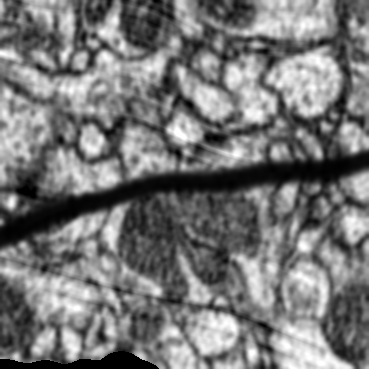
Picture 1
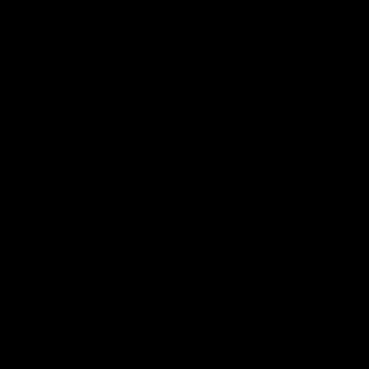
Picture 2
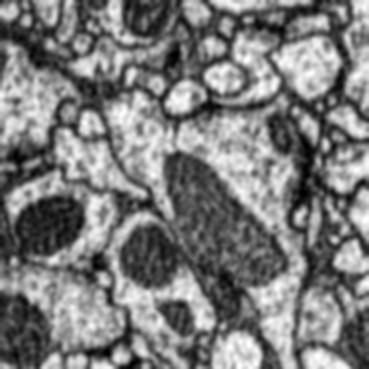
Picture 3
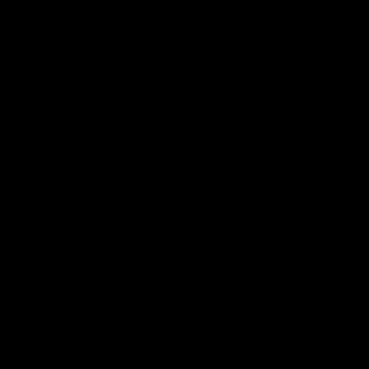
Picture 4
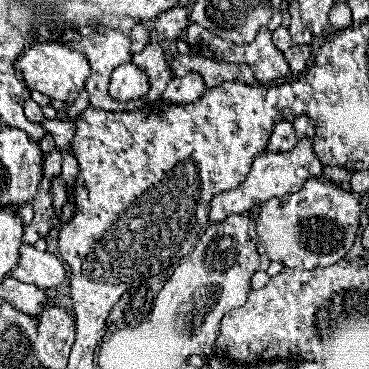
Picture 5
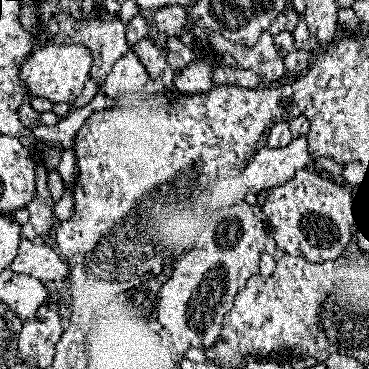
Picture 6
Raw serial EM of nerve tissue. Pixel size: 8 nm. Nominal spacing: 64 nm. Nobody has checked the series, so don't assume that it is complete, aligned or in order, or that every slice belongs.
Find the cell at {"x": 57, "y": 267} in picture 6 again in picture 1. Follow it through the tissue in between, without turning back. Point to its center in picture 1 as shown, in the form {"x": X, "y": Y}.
{"x": 354, "y": 225}

